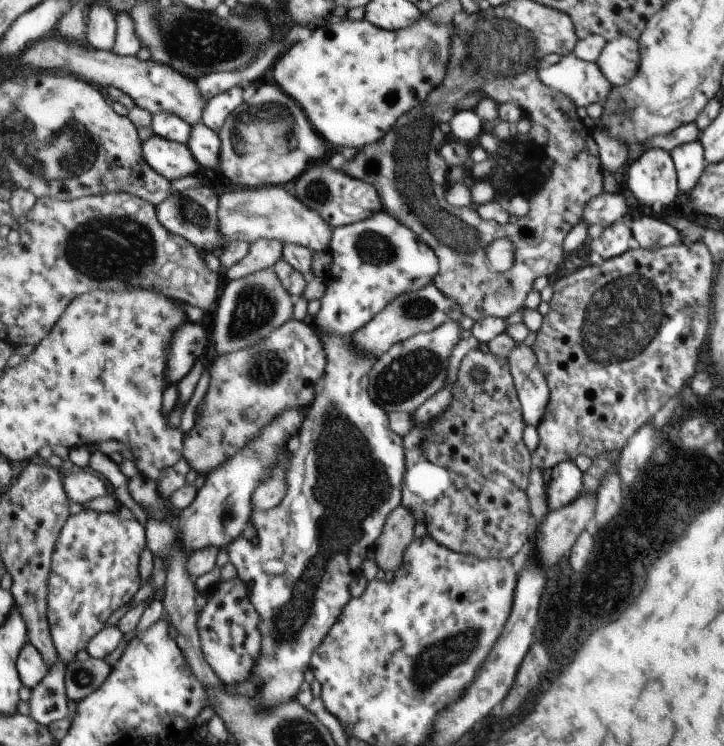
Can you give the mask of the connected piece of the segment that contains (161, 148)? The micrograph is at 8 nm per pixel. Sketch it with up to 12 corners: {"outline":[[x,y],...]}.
{"outline":[[158,134],[145,157],[171,181],[201,165],[190,145]]}

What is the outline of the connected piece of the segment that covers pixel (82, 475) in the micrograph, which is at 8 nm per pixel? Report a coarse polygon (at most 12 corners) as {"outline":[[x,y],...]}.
{"outline":[[90,470],[65,478],[73,502],[88,503],[110,494]]}

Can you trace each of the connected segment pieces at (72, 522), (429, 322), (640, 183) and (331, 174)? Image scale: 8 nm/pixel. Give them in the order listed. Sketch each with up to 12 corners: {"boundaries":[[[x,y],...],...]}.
{"boundaries":[[[126,505],[72,515],[49,619],[67,664],[143,584],[147,527]],[[432,282],[400,295],[353,341],[376,360],[393,344],[460,321]],[[646,149],[629,166],[623,188],[644,206],[677,200],[671,153]],[[325,162],[291,188],[333,228],[384,210],[375,185]]]}

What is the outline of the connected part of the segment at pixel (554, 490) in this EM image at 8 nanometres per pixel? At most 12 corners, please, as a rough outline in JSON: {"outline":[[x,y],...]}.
{"outline":[[575,461],[552,469],[548,504],[553,511],[574,503],[582,492]]}

